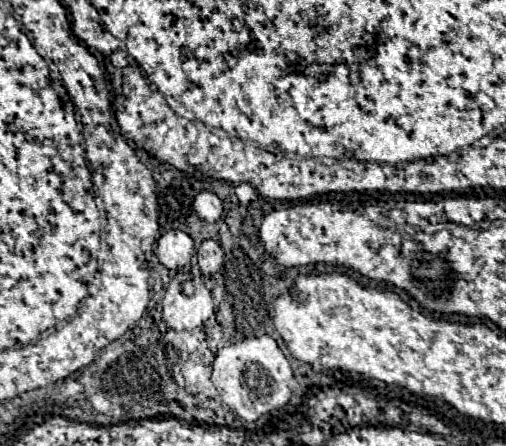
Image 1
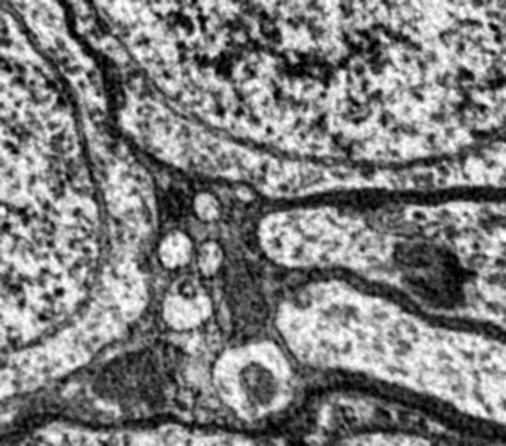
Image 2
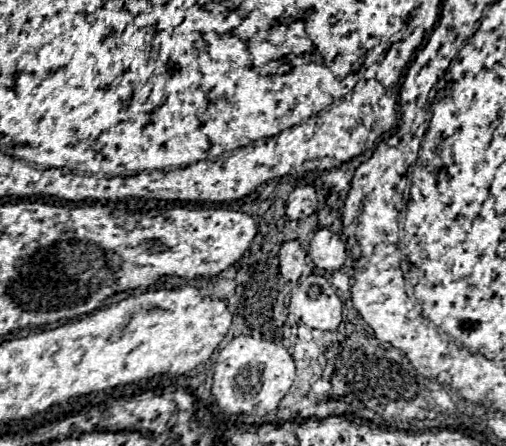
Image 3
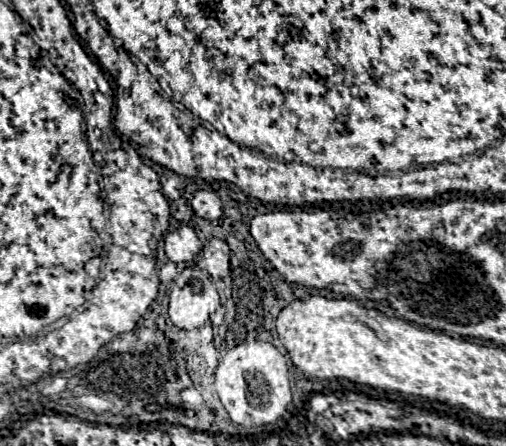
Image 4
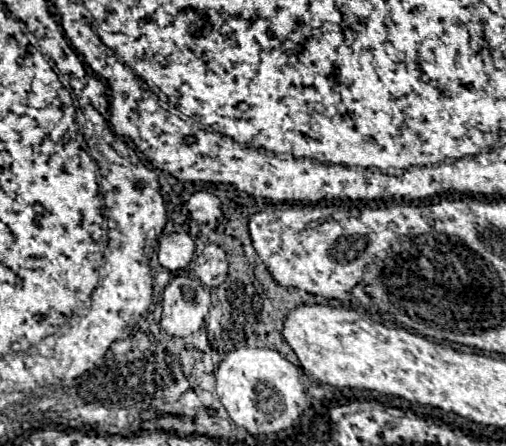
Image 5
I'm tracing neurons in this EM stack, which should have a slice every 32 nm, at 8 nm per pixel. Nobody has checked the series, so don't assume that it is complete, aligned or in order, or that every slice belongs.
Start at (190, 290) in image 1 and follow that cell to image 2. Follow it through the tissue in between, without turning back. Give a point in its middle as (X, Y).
(187, 306)

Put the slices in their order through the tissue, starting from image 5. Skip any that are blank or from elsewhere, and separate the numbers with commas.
5, 4, 3, 2, 1

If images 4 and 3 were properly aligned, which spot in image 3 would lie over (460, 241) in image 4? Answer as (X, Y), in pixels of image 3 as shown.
(33, 237)

